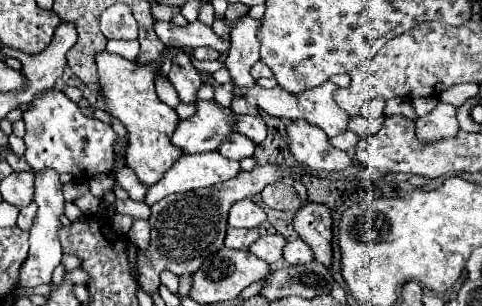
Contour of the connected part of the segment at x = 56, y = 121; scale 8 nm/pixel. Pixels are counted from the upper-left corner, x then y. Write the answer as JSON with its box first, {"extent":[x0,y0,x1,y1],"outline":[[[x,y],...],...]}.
{"extent":[24,90,114,180],"outline":[[[44,90],[32,100],[32,108],[24,112],[26,122],[26,160],[34,172],[44,168],[54,168],[58,174],[70,172],[80,180],[88,180],[94,174],[110,172],[114,154],[114,130],[112,126],[100,122],[98,118],[86,118],[78,104],[74,104],[62,90]]]}

